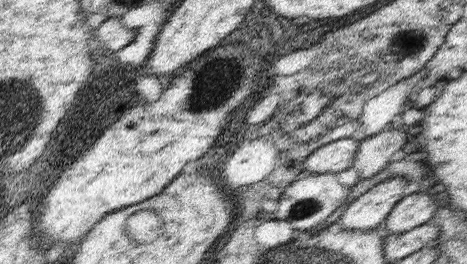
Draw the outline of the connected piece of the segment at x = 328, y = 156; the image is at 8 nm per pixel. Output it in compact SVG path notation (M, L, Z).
M352 136L321 146L306 159L304 174L344 172L352 166L358 147L358 141Z

